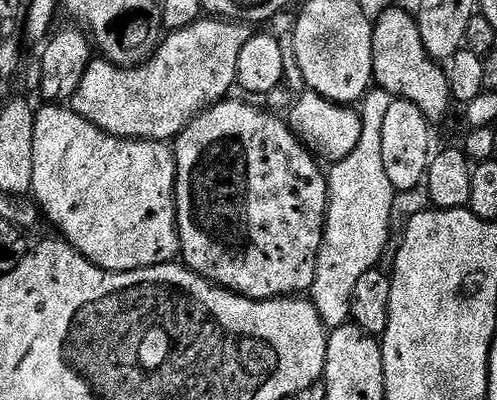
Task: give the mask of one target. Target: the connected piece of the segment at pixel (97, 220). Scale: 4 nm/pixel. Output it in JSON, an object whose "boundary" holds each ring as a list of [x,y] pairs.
{"boundary":[[[48,102],[45,108],[35,109],[34,122],[34,182],[31,195],[39,209],[48,215],[49,220],[60,232],[59,235],[67,240],[68,245],[80,252],[94,266],[104,268],[108,272],[129,272],[139,268],[149,268],[159,264],[167,264],[177,259],[180,250],[180,231],[176,225],[176,153],[167,143],[158,140],[123,140],[121,136],[107,136],[98,126],[86,122],[71,107],[61,106],[56,102]]]}

